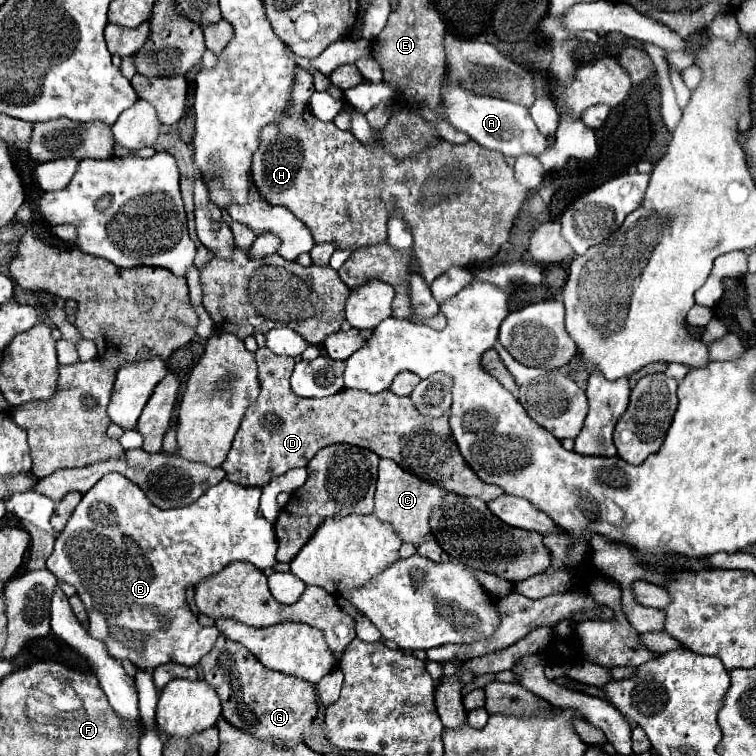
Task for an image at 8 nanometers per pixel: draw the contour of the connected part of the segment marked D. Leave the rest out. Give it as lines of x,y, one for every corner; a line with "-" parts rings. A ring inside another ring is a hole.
259,348
255,360
259,366
261,394
247,408
241,428
225,458
227,480
239,486
261,488
291,468
307,466
307,462
325,446
351,444
367,448
381,458
395,460
403,470
419,478
433,480
461,496
475,496
483,502
491,502
505,494
503,488
485,484
467,466
451,436
445,416
439,420
423,418
413,406
411,398
395,396
391,390
367,394
345,388
327,398
305,400
295,396
291,390
291,358

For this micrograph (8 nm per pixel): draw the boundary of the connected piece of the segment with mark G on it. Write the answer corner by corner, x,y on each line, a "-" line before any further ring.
219,636
213,650
199,662
205,682
209,682
221,698
223,718
243,732
255,734
261,740
275,738
287,746
305,742
311,736
311,722
317,714
315,686
293,678
289,674
279,674
267,670
245,646
239,642

